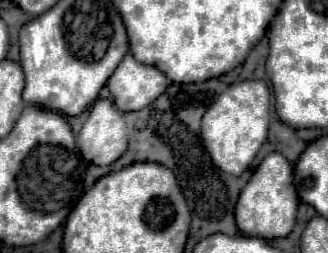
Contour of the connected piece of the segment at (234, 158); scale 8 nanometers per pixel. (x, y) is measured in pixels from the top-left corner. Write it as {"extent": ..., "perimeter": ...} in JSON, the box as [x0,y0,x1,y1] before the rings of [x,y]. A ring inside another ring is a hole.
{"extent":[201,80,270,176],"perimeter":[[[244,80],[230,84],[218,100],[206,110],[201,122],[201,140],[212,156],[212,162],[228,174],[240,176],[266,140],[270,124],[270,92],[262,80]]]}

